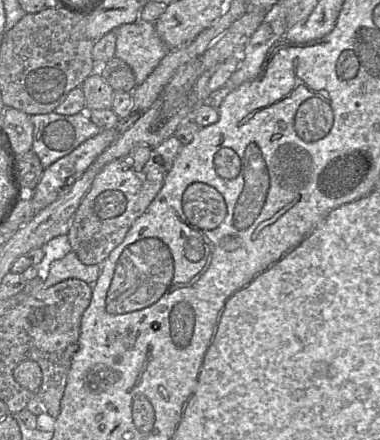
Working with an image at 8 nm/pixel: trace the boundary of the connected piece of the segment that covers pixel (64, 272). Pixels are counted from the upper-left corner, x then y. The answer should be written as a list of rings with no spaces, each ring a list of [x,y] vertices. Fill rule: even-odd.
[[[69,252],[60,260],[53,261],[47,271],[43,288],[49,288],[67,279],[76,278],[89,284],[92,288],[101,272],[101,265],[85,265],[77,254]]]

